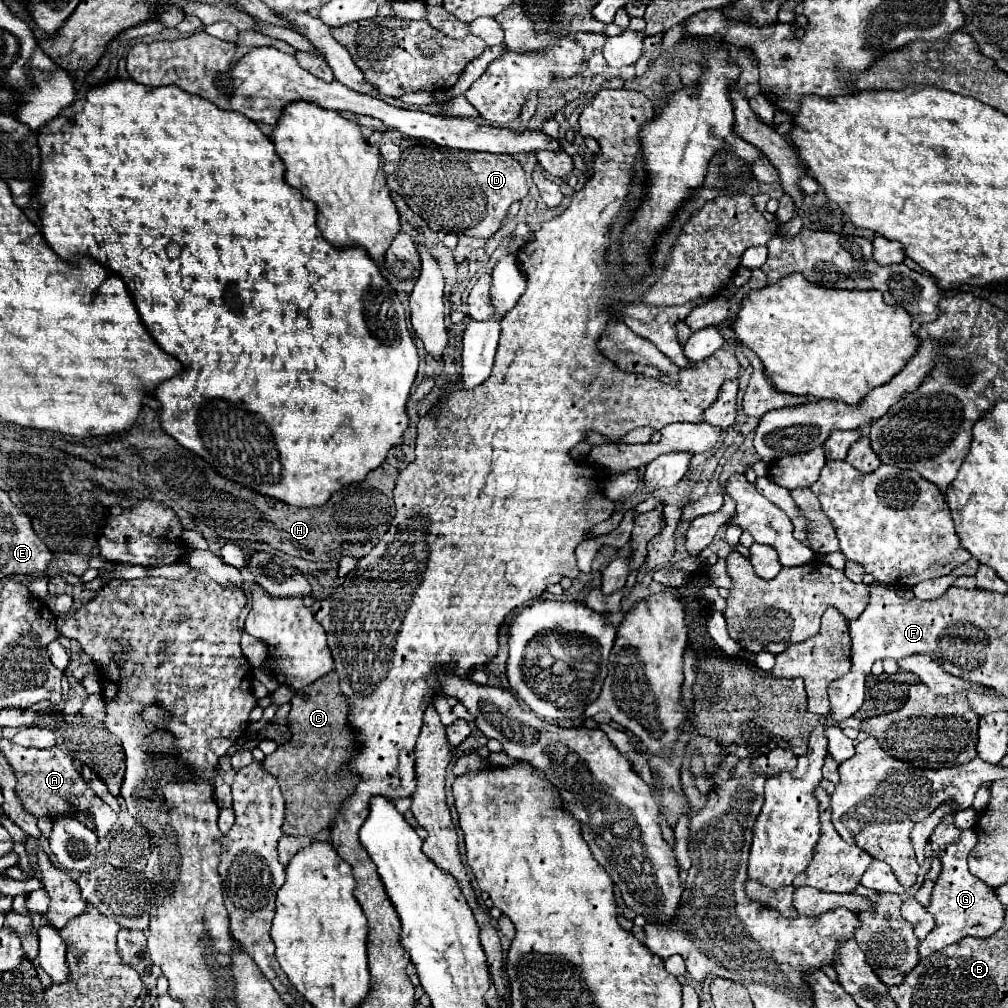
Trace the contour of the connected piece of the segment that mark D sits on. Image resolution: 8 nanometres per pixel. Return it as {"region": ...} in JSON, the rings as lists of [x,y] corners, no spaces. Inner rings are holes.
{"region":[[[375,131],[368,138],[385,157],[387,185],[399,193],[409,209],[437,233],[463,233],[475,239],[493,237],[507,217],[513,201],[527,197],[527,181],[523,167],[507,153],[479,153],[463,149],[447,149],[427,141],[411,141],[397,131]]]}

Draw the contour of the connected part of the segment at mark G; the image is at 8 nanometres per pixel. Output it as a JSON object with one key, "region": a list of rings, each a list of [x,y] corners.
{"region":[[[967,829],[961,833],[959,843],[949,845],[941,853],[941,873],[935,881],[931,901],[927,907],[927,911],[935,919],[935,929],[919,943],[921,957],[927,957],[951,943],[957,943],[963,937],[991,937],[1003,925],[1005,909],[999,903],[995,889],[991,889],[987,883],[971,875],[967,867],[967,857],[977,843],[979,843],[977,833],[973,829]]]}

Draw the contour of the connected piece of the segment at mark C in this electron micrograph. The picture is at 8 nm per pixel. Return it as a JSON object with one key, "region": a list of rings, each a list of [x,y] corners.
{"region":[[[335,671],[295,693],[289,713],[293,737],[263,761],[263,769],[277,777],[285,797],[285,821],[281,827],[285,835],[315,837],[319,831],[327,829],[337,817],[341,801],[345,801],[357,785],[355,775],[343,773],[343,765],[355,755],[355,735],[351,733],[347,715],[349,705],[339,693],[339,677]]]}

